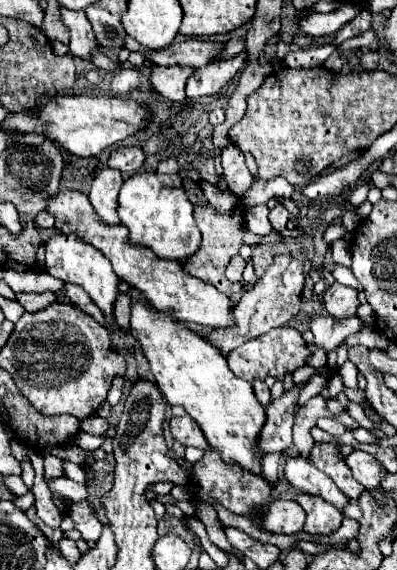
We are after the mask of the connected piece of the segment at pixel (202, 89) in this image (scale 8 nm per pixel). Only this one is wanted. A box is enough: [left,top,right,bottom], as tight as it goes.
[187,53,247,99]

